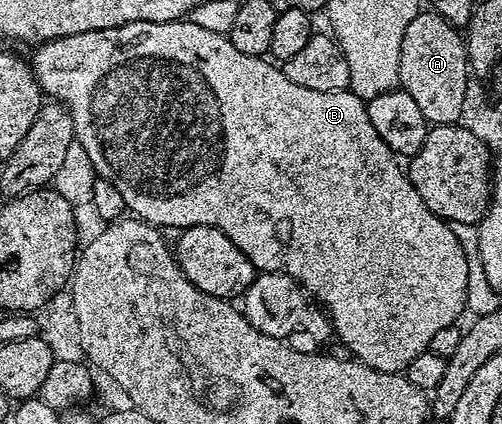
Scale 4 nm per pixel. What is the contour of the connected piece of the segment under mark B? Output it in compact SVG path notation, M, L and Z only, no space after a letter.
M190 20L127 22L114 28L78 32L74 36L41 42L33 50L36 51L30 57L30 65L41 91L70 112L74 120L75 142L86 148L86 156L90 156L90 164L94 164L97 175L110 180L110 184L122 192L125 207L135 217L157 228L209 226L218 228L218 232L226 232L257 272L290 276L326 308L335 337L340 337L341 344L349 350L345 351L355 361L387 374L407 371L410 360L428 350L435 334L442 332L442 328L457 325L456 317L465 313L467 260L458 236L454 236L449 223L422 204L422 196L418 196L401 159L393 154L386 140L378 136L374 124L370 124L365 99L351 90L314 92L314 88L301 88L294 84L294 80L286 80L283 69L267 57L246 56L238 52L225 35L198 28L198 24Z

